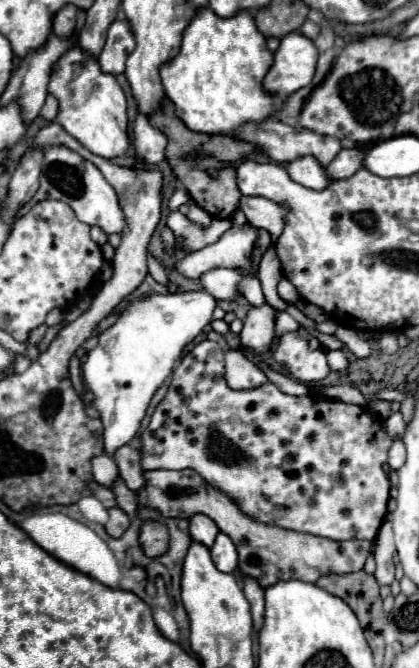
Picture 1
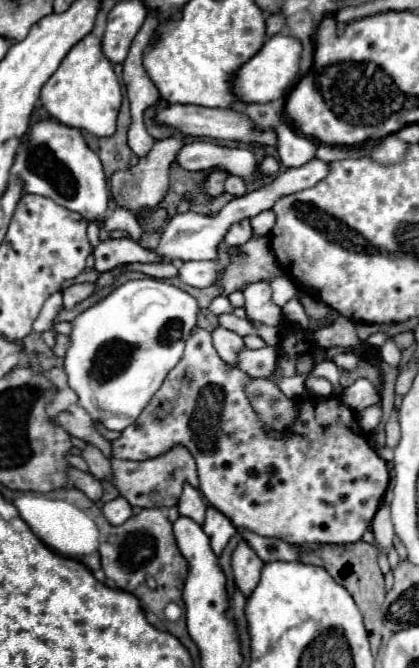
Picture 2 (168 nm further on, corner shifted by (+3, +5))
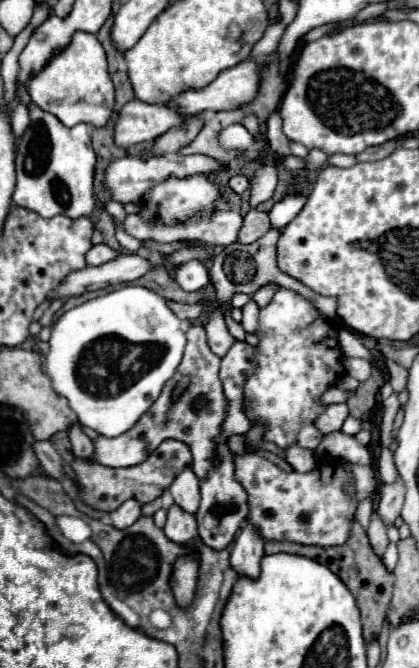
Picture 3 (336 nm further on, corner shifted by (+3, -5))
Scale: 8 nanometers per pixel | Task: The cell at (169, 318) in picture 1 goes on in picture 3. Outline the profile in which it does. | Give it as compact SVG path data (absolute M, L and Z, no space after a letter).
M123 286L109 294L87 300L67 312L51 328L49 354L45 368L53 390L67 398L79 424L93 428L97 434L115 438L133 428L161 394L165 382L175 374L185 348L185 324L167 306L167 300L143 286Z

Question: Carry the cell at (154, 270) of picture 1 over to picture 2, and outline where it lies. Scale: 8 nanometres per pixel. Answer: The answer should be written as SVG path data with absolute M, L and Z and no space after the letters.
M115 208L115 212L105 220L105 224L101 226L99 240L105 242L109 238L109 232L113 232L113 230L125 230L129 234L129 238L135 242L139 242L143 236L143 228L141 228L139 220L135 218L135 214L131 214L125 208Z

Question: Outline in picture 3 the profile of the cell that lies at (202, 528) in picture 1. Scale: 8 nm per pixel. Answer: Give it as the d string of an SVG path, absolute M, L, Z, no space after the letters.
M185 466L185 470L173 480L173 484L169 486L169 492L177 502L177 506L181 506L185 512L191 512L191 514L197 512L197 506L201 500L199 478L191 470L191 466Z

